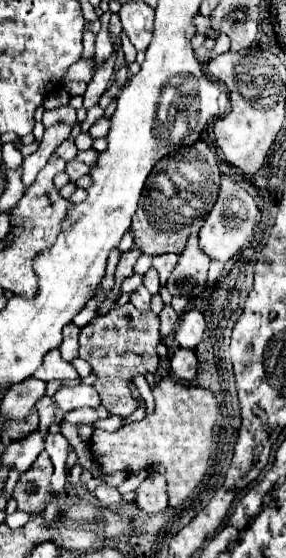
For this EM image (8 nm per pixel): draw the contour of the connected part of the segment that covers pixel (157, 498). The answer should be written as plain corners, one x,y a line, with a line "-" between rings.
150,472
150,476
136,490
136,502
148,514
156,514
156,512
166,510
168,508
168,482
166,482
166,478
158,472

